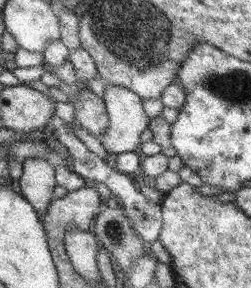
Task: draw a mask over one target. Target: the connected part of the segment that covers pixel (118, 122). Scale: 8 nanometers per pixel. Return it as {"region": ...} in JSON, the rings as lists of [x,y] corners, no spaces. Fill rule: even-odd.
{"region":[[[117,85],[106,86],[103,97],[108,105],[109,128],[100,142],[106,151],[111,151],[112,157],[133,152],[150,121],[143,110],[142,97]]]}

